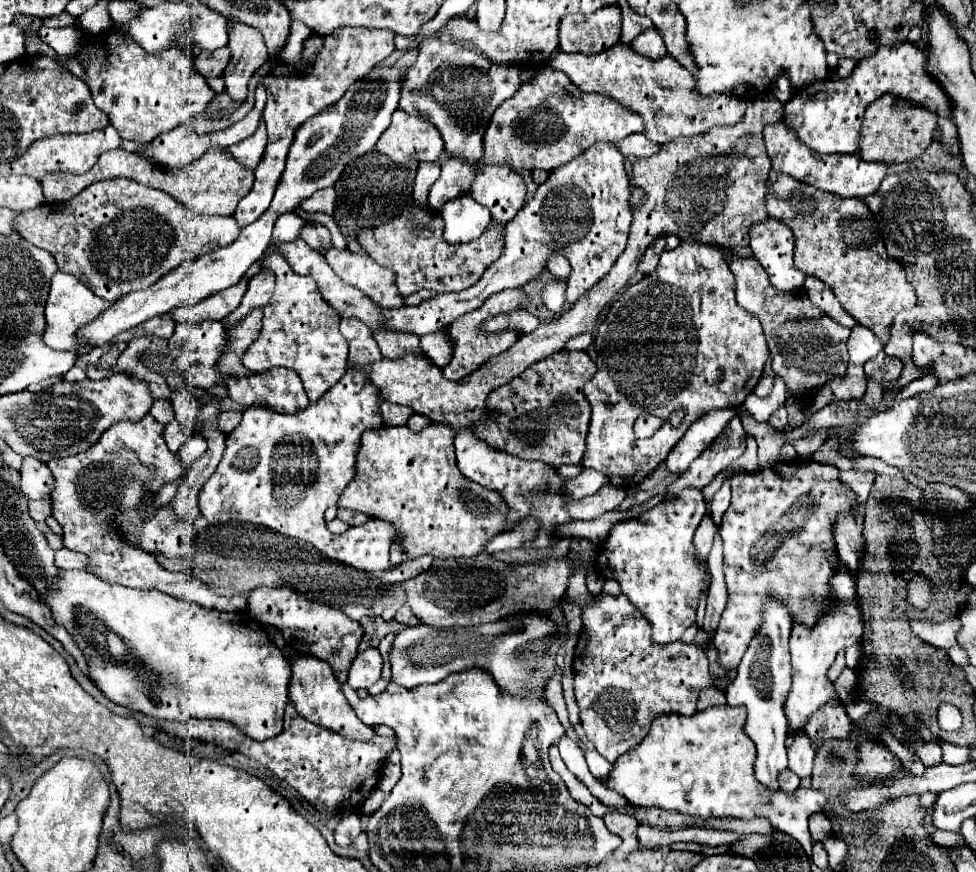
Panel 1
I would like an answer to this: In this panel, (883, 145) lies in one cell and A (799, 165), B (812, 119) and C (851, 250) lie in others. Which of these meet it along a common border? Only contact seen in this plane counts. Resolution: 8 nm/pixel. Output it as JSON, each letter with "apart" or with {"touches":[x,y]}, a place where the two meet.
{"A":{"touches":[872,161]},"B":{"touches":[903,99]},"C":"apart"}

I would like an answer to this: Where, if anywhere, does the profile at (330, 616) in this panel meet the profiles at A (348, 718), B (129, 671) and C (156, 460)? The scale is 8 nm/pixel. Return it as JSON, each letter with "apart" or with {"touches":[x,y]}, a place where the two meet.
{"A":{"touches":[322,660]},"B":{"touches":[256,619]},"C":{"touches":[246,601]}}

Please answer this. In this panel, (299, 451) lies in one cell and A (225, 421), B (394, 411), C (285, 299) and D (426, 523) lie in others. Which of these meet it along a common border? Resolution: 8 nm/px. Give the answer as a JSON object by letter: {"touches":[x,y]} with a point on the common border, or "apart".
{"A":{"touches":[237,424]},"B":{"touches":[381,414]},"C":{"touches":[346,360]},"D":{"touches":[356,460]}}

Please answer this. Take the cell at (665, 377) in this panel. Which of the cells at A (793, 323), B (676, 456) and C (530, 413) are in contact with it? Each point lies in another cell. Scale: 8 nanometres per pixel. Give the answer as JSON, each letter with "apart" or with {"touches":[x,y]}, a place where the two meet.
{"A":{"touches":[746,309]},"B":{"touches":[692,423]},"C":{"touches":[590,410]}}

